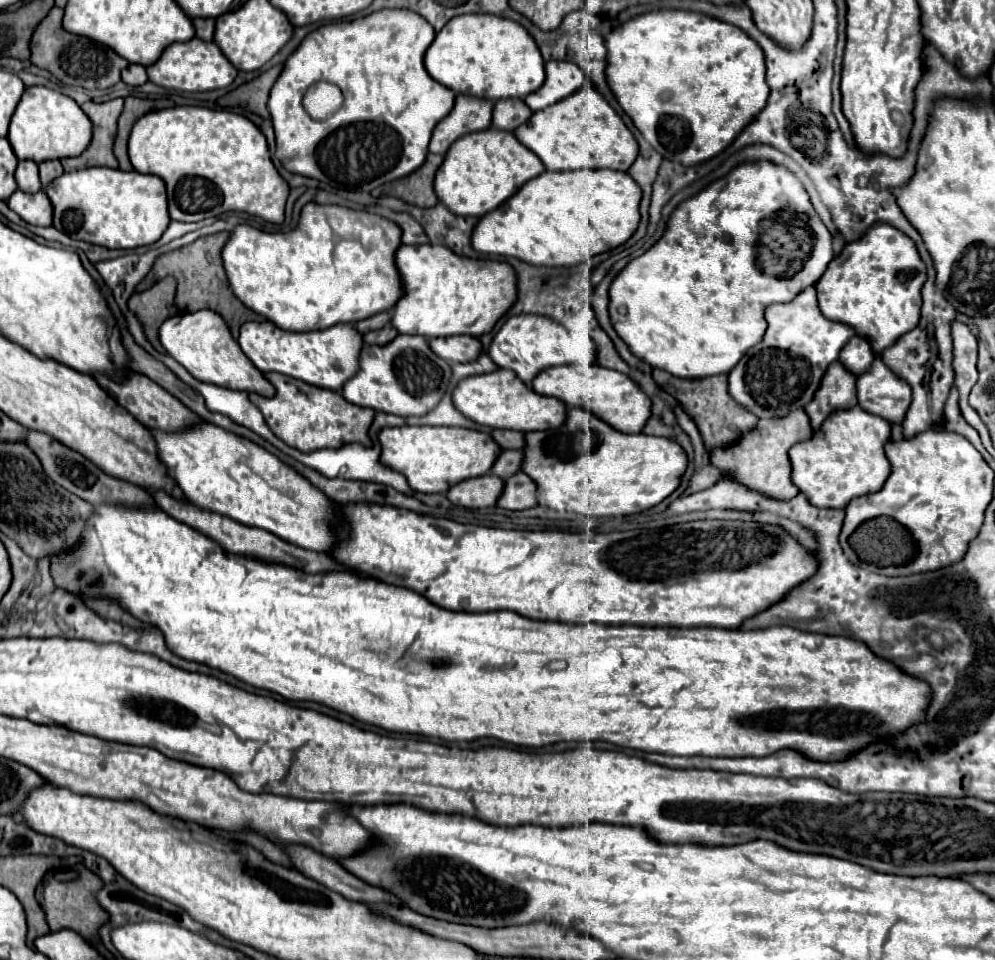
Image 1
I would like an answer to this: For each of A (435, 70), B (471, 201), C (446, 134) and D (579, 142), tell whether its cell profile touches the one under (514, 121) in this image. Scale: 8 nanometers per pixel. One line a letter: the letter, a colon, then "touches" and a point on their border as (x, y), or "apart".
A: touches (509, 97)
B: touches (501, 129)
C: touches (491, 113)
D: touches (524, 122)

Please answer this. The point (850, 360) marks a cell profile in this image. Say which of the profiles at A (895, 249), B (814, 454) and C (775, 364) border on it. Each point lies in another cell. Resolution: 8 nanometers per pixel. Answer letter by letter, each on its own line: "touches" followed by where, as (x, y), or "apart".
A: touches (869, 341)
B: apart
C: touches (845, 344)

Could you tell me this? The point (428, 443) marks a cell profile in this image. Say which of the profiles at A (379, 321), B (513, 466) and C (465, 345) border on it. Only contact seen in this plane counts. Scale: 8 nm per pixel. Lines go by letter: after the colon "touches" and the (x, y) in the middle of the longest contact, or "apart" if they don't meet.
A: apart
B: touches (495, 460)
C: apart

